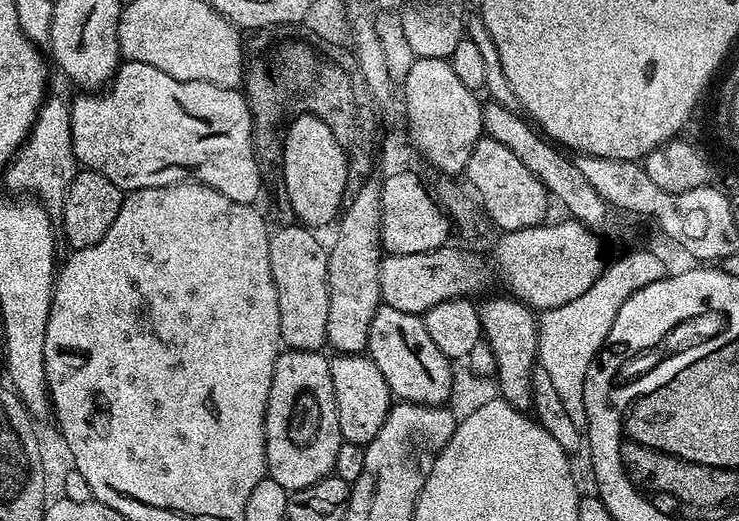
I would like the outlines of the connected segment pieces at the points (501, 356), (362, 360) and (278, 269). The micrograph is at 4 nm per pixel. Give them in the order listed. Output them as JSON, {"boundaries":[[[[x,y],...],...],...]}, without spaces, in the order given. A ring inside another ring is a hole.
{"boundaries":[[[[488,300],[479,305],[480,326],[483,339],[494,350],[496,370],[494,379],[499,385],[499,395],[510,406],[527,413],[532,405],[532,375],[538,364],[540,326],[538,316],[521,300]]],[[[346,352],[331,357],[330,378],[334,382],[341,441],[349,440],[367,446],[374,434],[382,430],[382,422],[386,422],[388,411],[394,403],[392,391],[386,386],[386,378],[382,378],[382,370],[378,370],[366,354]]],[[[291,222],[268,237],[270,274],[278,294],[280,339],[297,352],[318,352],[328,344],[326,322],[330,318],[328,248],[317,233],[299,222]]]]}

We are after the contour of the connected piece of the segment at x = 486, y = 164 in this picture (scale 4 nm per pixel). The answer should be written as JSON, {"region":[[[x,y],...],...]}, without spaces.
{"region":[[[487,134],[480,137],[474,146],[474,154],[470,154],[470,162],[466,169],[467,183],[471,191],[480,195],[488,216],[504,232],[513,232],[523,228],[533,228],[535,224],[545,223],[550,195],[542,182],[522,163],[518,154],[506,150],[502,142],[496,142]]]}

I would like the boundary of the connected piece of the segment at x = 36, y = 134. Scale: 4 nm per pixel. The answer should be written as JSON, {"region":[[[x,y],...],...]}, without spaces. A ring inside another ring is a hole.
{"region":[[[49,95],[40,105],[36,121],[28,131],[28,137],[20,145],[20,151],[3,173],[4,180],[13,188],[13,193],[27,194],[43,204],[48,215],[60,218],[64,212],[67,192],[78,171],[72,137],[72,110],[67,99]]]}

